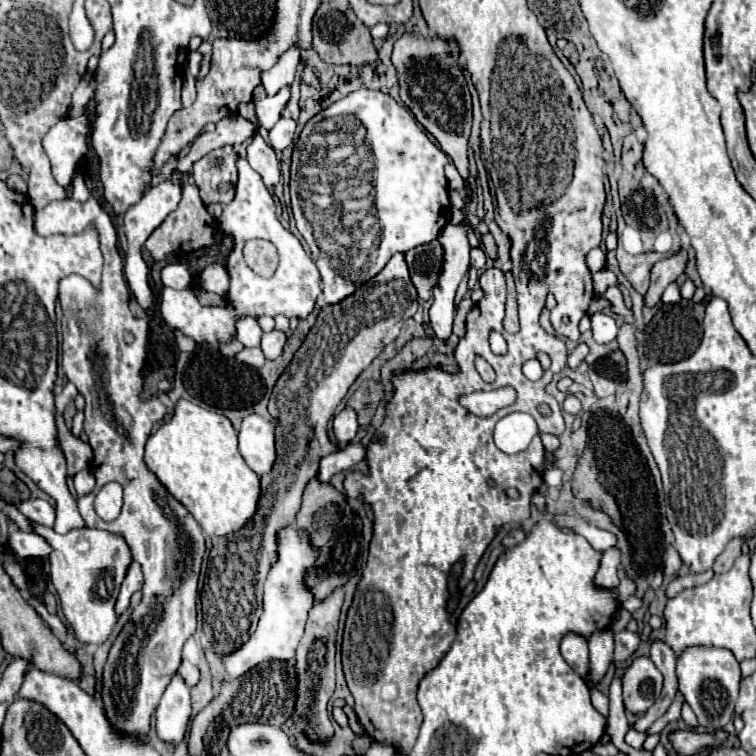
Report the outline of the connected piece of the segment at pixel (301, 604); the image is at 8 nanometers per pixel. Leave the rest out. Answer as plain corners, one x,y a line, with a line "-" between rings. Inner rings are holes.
294,525
278,529
276,539
278,539
276,561
272,563
266,585
264,585
264,613
258,621
258,629
252,633
252,637
242,647
222,657
224,667
230,677
240,677
262,661
292,659
304,635
308,611
314,607
314,593
306,587
304,575
306,575
306,569
316,563
320,549
312,545
306,529
294,527

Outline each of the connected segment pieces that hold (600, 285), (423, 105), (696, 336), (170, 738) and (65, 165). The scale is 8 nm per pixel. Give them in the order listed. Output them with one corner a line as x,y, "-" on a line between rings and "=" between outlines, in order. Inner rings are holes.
602,269
602,271
594,273
592,277
594,277
594,291
596,293
604,293
608,287
618,285
618,277
610,269
=
404,33
394,43
392,65
396,67
400,99
414,113
418,123
436,137
440,147
454,161
464,183
468,181
468,139
472,129
472,95
462,67
458,65
460,45
454,39
422,39
414,33
=
682,299
676,305
662,305
644,331
644,355
654,363
676,363
690,357
702,341
704,305
=
174,675
166,687
160,705
156,707
156,735
168,745
176,745
184,739
192,713
190,689
180,675
=
86,113
80,117
66,117
56,123
44,137
44,151
52,163
52,175
60,185
70,185
72,177
88,153
90,119

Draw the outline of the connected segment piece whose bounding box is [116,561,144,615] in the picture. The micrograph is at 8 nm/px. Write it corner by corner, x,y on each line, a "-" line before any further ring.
134,561
128,569
128,575
122,583
122,589
120,589
120,595
118,595
118,601
116,601
116,613
122,615
126,611
126,607
130,605
130,597
142,589
142,583
144,583
144,577
142,577
142,569
140,565

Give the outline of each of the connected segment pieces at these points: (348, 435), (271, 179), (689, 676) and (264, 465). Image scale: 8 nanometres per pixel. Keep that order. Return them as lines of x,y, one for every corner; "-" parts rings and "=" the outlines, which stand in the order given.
352,407
342,409
334,417
334,427
332,429
334,429
334,435
336,435
338,443
342,443
342,445
350,443
358,433
358,415
356,415
356,411
=
256,135
248,145
248,163
262,175
268,189
280,181
280,161
274,149
260,135
=
690,647
678,657
676,671
678,671
680,691
686,703
696,713
698,723
702,727
706,727
708,731
714,731
714,729
722,729
728,721
732,721
742,673
736,657
728,649
=
248,415
238,431
238,445
240,455
254,473
270,473
276,459
274,423
260,415

